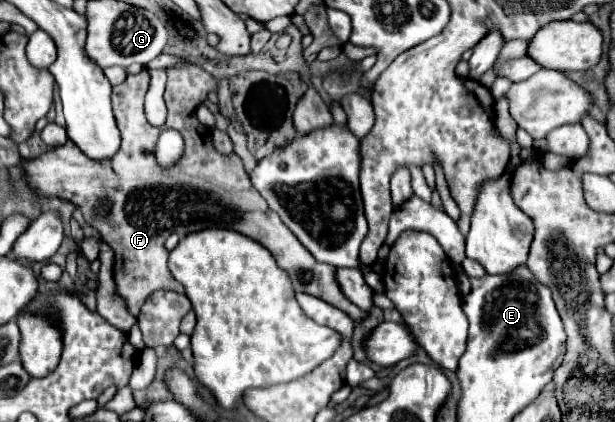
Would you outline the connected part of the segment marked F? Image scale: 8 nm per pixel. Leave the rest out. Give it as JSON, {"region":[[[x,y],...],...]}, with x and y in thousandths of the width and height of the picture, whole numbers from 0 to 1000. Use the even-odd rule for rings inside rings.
{"region":[[[311,147],[294,161],[275,161],[272,180],[275,185],[268,209],[268,242],[275,275],[262,303],[242,299],[239,280],[233,280],[233,227],[239,218],[239,199],[223,199],[223,185],[216,194],[213,185],[207,185],[200,199],[184,209],[184,270],[190,284],[190,303],[197,308],[200,336],[197,355],[180,379],[151,384],[138,374],[125,341],[112,332],[109,341],[70,360],[54,379],[31,384],[31,398],[41,412],[41,431],[57,460],[119,479],[135,502],[135,517],[161,545],[164,569],[180,583],[180,592],[187,597],[187,692],[203,711],[207,735],[223,749],[239,701],[252,687],[281,687],[291,697],[301,692],[298,678],[278,654],[272,630],[275,602],[265,578],[275,555],[285,550],[291,559],[304,559],[320,545],[356,536],[385,545],[434,583],[447,616],[454,616],[454,635],[470,649],[480,692],[515,701],[532,720],[554,730],[561,744],[571,749],[574,763],[593,758],[597,739],[574,725],[574,716],[567,716],[554,692],[545,664],[548,635],[515,621],[502,602],[502,592],[496,592],[496,583],[489,583],[489,573],[476,564],[476,550],[463,531],[457,531],[450,507],[437,498],[424,460],[411,450],[405,417],[395,403],[392,374],[385,365],[359,370],[346,355],[343,313],[330,303],[314,270],[320,251],[337,232],[340,213],[353,213],[353,190]],[[213,289],[226,289],[229,308],[213,313]],[[275,303],[291,308],[298,318],[301,370],[278,408],[265,408],[252,384],[249,351],[259,318]],[[164,469],[180,474],[180,507],[171,517],[151,507],[151,493],[161,483]]]}

